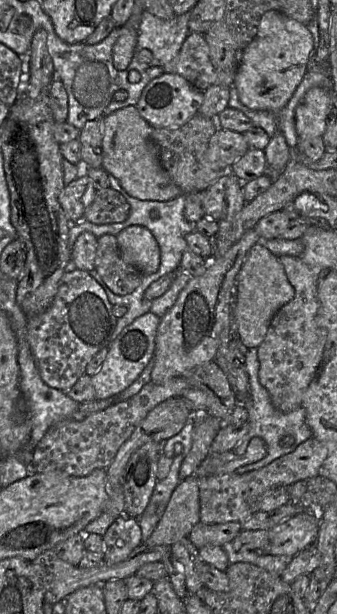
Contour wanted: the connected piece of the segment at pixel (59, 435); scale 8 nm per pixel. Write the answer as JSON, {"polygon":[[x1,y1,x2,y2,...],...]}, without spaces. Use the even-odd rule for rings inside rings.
{"polygon":[[185,377,172,378,162,384,150,382,138,394,117,401,108,408,90,414,82,421,64,419,51,426,33,451,29,474,61,471,68,475,84,477,95,469,106,469,113,462,120,447,131,436,135,428,157,405,173,397,179,397,191,388]]}

